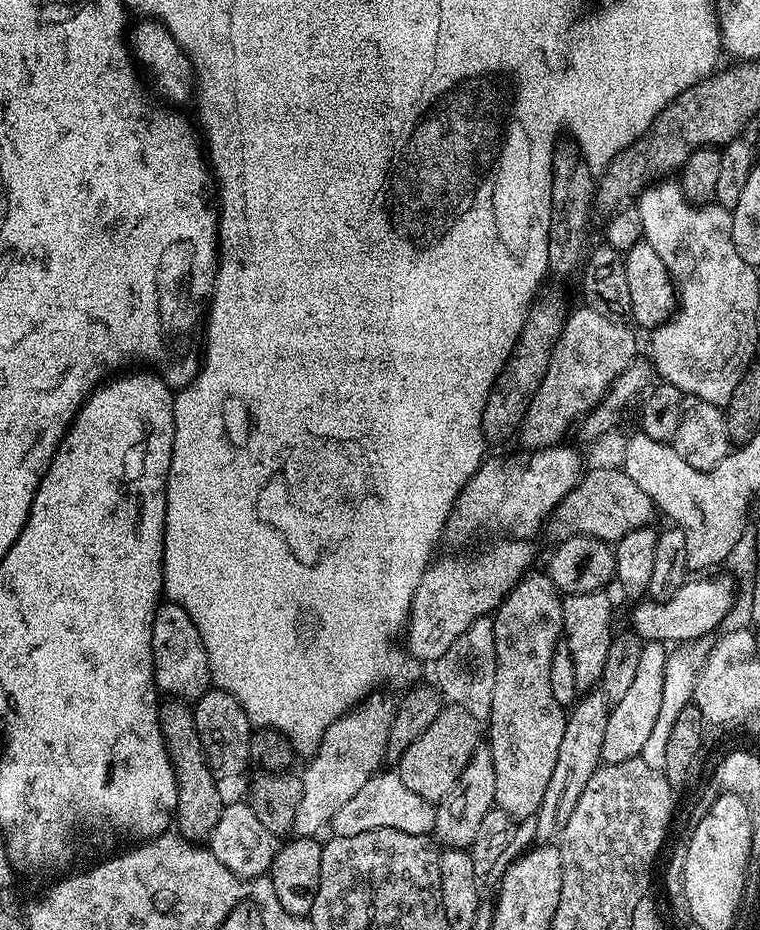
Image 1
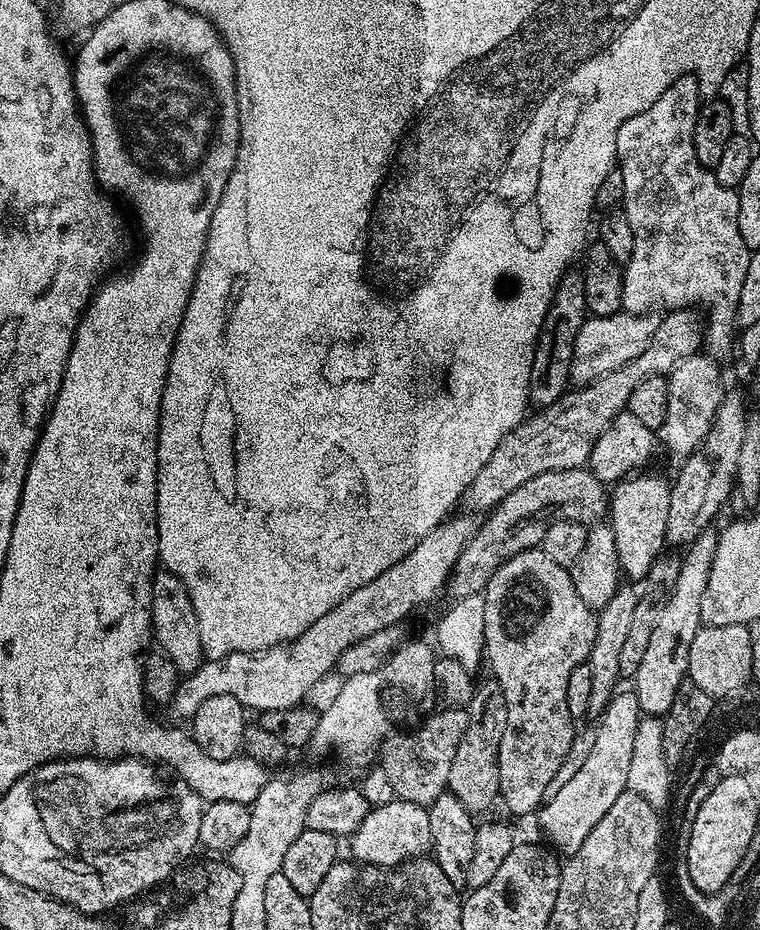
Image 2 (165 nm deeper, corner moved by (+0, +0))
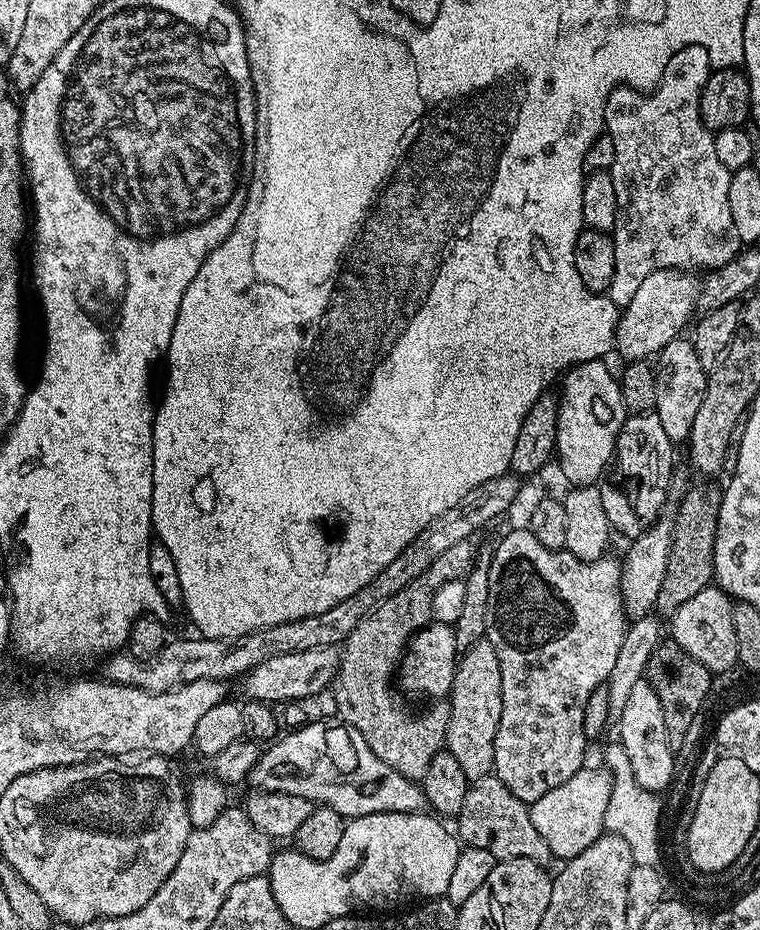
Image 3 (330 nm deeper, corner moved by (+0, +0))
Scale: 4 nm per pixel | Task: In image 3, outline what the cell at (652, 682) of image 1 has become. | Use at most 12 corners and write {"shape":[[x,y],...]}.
{"shape":[[585,766],[529,807],[554,858],[603,835],[612,776]]}

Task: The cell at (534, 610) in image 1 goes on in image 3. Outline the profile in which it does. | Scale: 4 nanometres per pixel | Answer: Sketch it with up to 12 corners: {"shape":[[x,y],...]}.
{"shape":[[524,526],[490,559],[494,774],[531,806],[585,767],[630,625],[621,561]]}

